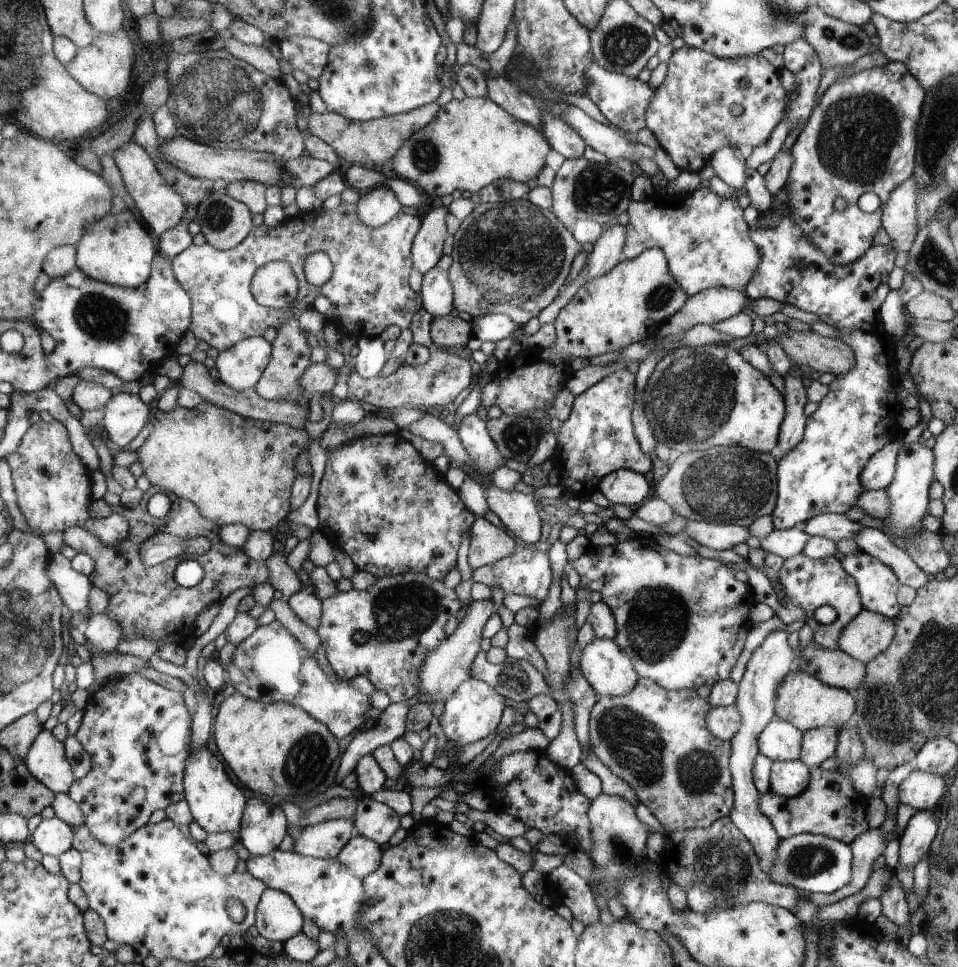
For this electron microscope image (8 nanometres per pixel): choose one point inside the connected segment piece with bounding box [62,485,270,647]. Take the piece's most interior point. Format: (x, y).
(148, 601)

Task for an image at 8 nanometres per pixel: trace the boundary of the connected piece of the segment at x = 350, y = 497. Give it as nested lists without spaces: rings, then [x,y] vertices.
[[[399,434],[356,437],[352,441],[347,441],[346,443],[334,447],[337,447],[335,451],[323,451],[327,456],[327,461],[325,463],[325,473],[321,479],[318,490],[317,514],[320,518],[320,524],[317,529],[328,538],[334,548],[344,551],[352,558],[352,562],[354,562],[358,571],[366,571],[367,573],[377,576],[378,579],[401,575],[407,572],[422,573],[436,581],[443,582],[444,577],[457,568],[457,554],[462,542],[462,537],[464,533],[471,529],[471,526],[477,519],[476,516],[464,506],[464,503],[460,500],[458,494],[452,490],[452,486],[447,482],[447,479],[444,478],[444,475],[438,471],[438,469],[434,468],[434,464],[432,466],[426,464],[426,461],[416,448],[414,448],[410,442],[404,440]]]

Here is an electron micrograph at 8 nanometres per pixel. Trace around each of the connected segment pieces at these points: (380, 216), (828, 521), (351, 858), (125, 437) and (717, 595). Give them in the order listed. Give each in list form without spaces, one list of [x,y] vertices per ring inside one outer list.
[[[386,185],[361,193],[356,206],[359,219],[369,227],[386,225],[403,207],[395,191]]]
[[[824,513],[806,521],[802,528],[810,536],[826,537],[838,542],[842,539],[854,541],[864,526],[859,521],[848,518],[844,513]]]
[[[354,834],[336,858],[353,875],[364,878],[378,869],[381,865],[380,858],[383,856],[378,843],[374,844],[372,839]]]
[[[126,392],[112,396],[107,402],[100,424],[105,429],[105,439],[115,450],[128,448],[130,441],[146,426],[150,418],[148,405],[138,395]]]
[[[640,534],[636,538],[628,541],[618,541],[612,546],[592,546],[582,554],[577,560],[569,562],[569,566],[573,566],[576,572],[580,575],[579,582],[581,586],[586,586],[592,594],[599,592],[601,594],[601,600],[604,601],[612,610],[615,616],[617,624],[617,635],[615,642],[620,642],[620,646],[624,646],[624,650],[628,650],[628,654],[632,654],[632,662],[636,662],[636,670],[640,670],[640,678],[649,678],[654,682],[659,683],[666,690],[679,691],[682,688],[696,689],[703,684],[712,686],[716,682],[728,679],[730,676],[730,670],[734,668],[740,652],[744,650],[744,642],[746,642],[746,636],[750,632],[750,608],[752,608],[752,594],[750,594],[750,588],[744,584],[744,582],[738,582],[736,580],[736,572],[730,568],[730,565],[726,566],[726,563],[722,564],[716,559],[707,559],[701,557],[698,553],[695,555],[680,555],[674,551],[664,549],[658,544],[656,538]]]

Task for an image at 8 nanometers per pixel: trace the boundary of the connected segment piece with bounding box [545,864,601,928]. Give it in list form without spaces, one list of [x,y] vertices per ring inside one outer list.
[[[562,864],[546,874],[545,897],[550,902],[559,901],[568,906],[574,920],[586,927],[600,922],[600,909],[587,882],[580,881],[574,870]]]

